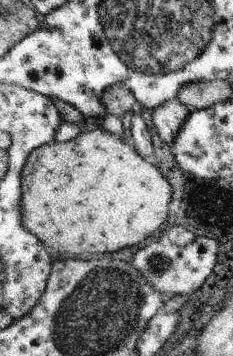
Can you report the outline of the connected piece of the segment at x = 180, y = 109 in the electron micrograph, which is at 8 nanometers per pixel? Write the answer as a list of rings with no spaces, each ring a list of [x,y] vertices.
[[[177,97],[153,109],[152,121],[164,143],[169,146],[174,143],[180,129],[187,123],[190,113],[191,110]]]

